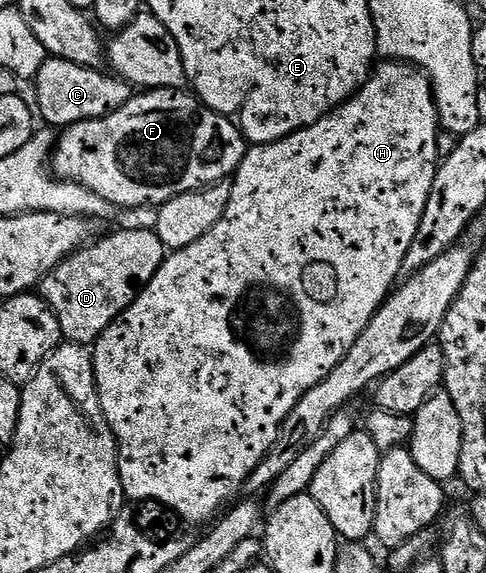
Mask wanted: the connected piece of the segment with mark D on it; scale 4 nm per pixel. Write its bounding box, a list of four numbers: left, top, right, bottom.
[39,227,167,344]

